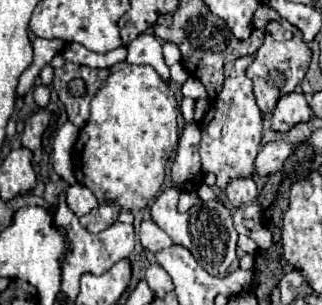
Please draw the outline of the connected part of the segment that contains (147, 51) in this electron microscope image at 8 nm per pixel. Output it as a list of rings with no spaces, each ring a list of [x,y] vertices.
[[[140,34],[136,40],[132,40],[128,44],[128,58],[126,58],[126,62],[130,62],[130,64],[148,64],[148,66],[152,66],[158,72],[158,76],[166,84],[170,80],[168,66],[166,66],[164,56],[162,56],[162,44],[152,34]]]

